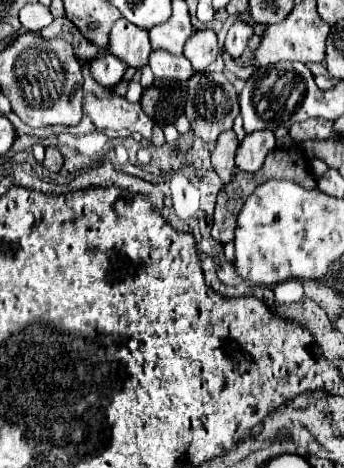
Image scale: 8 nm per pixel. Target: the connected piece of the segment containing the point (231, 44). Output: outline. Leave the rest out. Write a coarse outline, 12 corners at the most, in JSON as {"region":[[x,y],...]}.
{"region":[[235,21],[225,37],[225,53],[239,61],[253,27]]}

